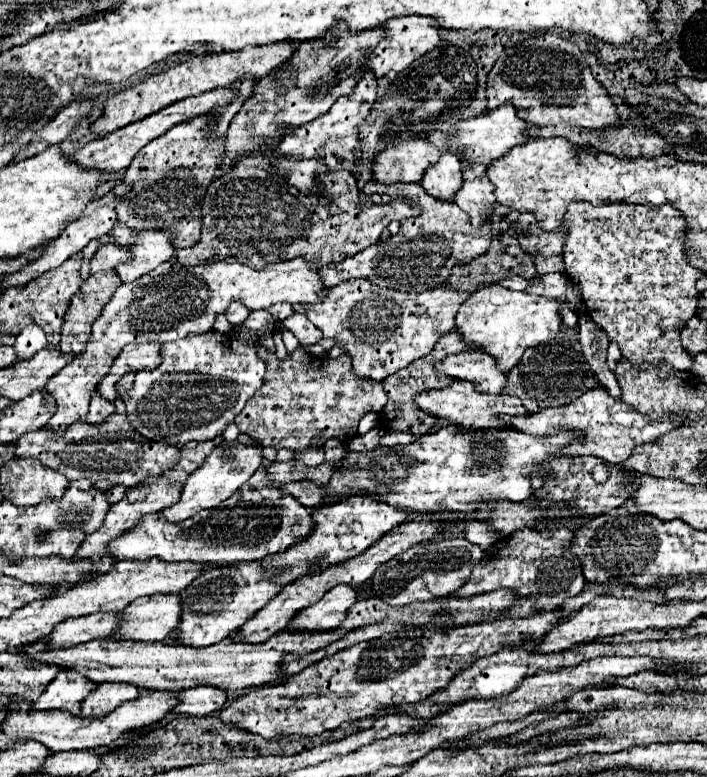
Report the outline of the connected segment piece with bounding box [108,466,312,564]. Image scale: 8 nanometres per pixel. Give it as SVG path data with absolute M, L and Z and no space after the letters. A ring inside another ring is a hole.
M262 466L254 472L254 476L238 488L228 500L224 500L220 506L202 510L200 514L172 524L168 522L160 512L146 514L142 522L130 530L118 536L110 542L108 552L114 560L138 560L138 558L164 558L168 562L214 562L214 564L236 564L236 562L254 562L260 558L266 558L268 554L278 554L280 550L288 550L292 542L298 542L298 538L308 538L312 532L312 512L304 508L296 498L284 494L280 496L278 490L266 482L266 470Z

